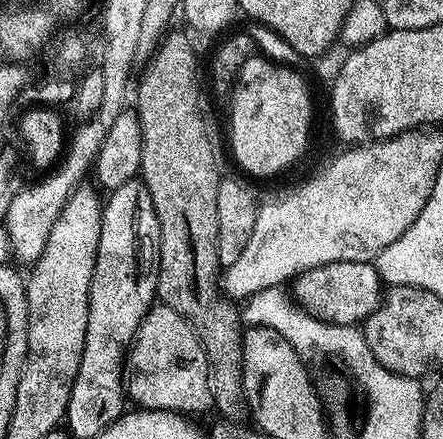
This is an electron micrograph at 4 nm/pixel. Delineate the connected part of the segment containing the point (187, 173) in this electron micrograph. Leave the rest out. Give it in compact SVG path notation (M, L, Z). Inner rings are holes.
M169 30L151 52L152 60L140 75L140 84L134 87L134 113L142 131L142 161L139 178L150 193L154 213L160 226L160 272L156 294L165 307L174 309L190 324L200 338L208 358L208 376L212 406L228 421L243 420L246 415L244 397L244 334L241 312L237 304L222 294L218 282L221 274L220 258L216 248L218 237L218 185L222 178L216 164L216 151L208 136L208 123L200 108L200 79L196 76L196 51L180 31Z

